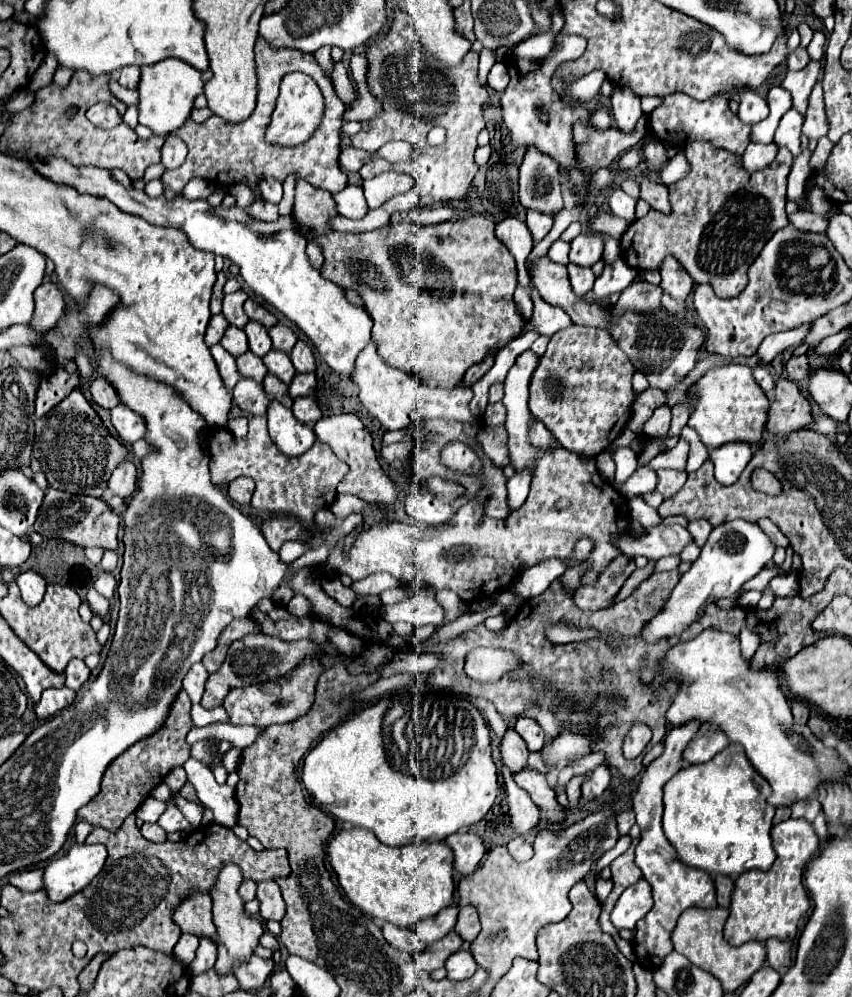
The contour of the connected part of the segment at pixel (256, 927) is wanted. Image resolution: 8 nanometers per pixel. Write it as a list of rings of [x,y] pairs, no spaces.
[[[227,863],[219,873],[217,887],[211,891],[211,897],[215,899],[215,925],[219,929],[219,945],[217,945],[219,955],[215,963],[217,975],[231,975],[237,965],[247,963],[255,947],[259,945],[259,937],[263,935],[263,925],[257,919],[243,915],[243,899],[237,893],[241,881],[243,881],[241,869],[233,863]]]

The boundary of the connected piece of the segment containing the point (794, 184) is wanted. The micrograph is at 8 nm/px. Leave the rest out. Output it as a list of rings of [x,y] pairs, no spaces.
[[[802,134],[801,136],[802,154],[793,161],[793,169],[789,173],[789,187],[787,187],[787,197],[791,201],[795,201],[799,205],[799,209],[803,209],[801,205],[801,193],[805,193],[805,179],[811,175],[809,171],[809,157],[811,151],[808,148],[808,138]]]

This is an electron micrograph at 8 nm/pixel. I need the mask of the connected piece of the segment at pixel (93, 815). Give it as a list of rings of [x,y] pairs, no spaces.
[[[181,689],[177,693],[175,701],[171,703],[171,709],[169,709],[169,715],[167,715],[165,723],[153,735],[145,737],[143,741],[137,741],[127,751],[123,751],[119,757],[115,757],[115,761],[109,763],[107,771],[103,773],[101,791],[97,793],[95,799],[91,799],[85,807],[79,809],[77,817],[81,821],[91,823],[93,827],[101,825],[105,829],[119,829],[119,825],[123,823],[123,819],[127,815],[135,813],[135,809],[165,779],[165,775],[171,769],[181,767],[191,757],[191,753],[189,753],[191,747],[185,741],[185,735],[193,727],[189,711],[191,711],[191,701],[189,701],[185,689]]]

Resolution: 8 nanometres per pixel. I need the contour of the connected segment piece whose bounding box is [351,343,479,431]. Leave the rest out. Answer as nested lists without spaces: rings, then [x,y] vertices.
[[[371,343],[369,349],[365,349],[359,357],[357,357],[357,367],[353,373],[353,383],[359,385],[361,393],[359,399],[361,403],[367,407],[367,411],[379,419],[379,423],[387,429],[387,431],[395,431],[395,429],[403,429],[407,427],[411,421],[417,419],[447,419],[447,421],[469,421],[473,425],[479,425],[479,421],[471,415],[469,411],[469,401],[471,401],[471,389],[469,387],[455,387],[455,391],[447,391],[447,389],[431,389],[427,385],[423,385],[421,381],[415,381],[415,377],[411,377],[411,373],[403,373],[395,367],[389,367],[375,351],[375,345]]]

